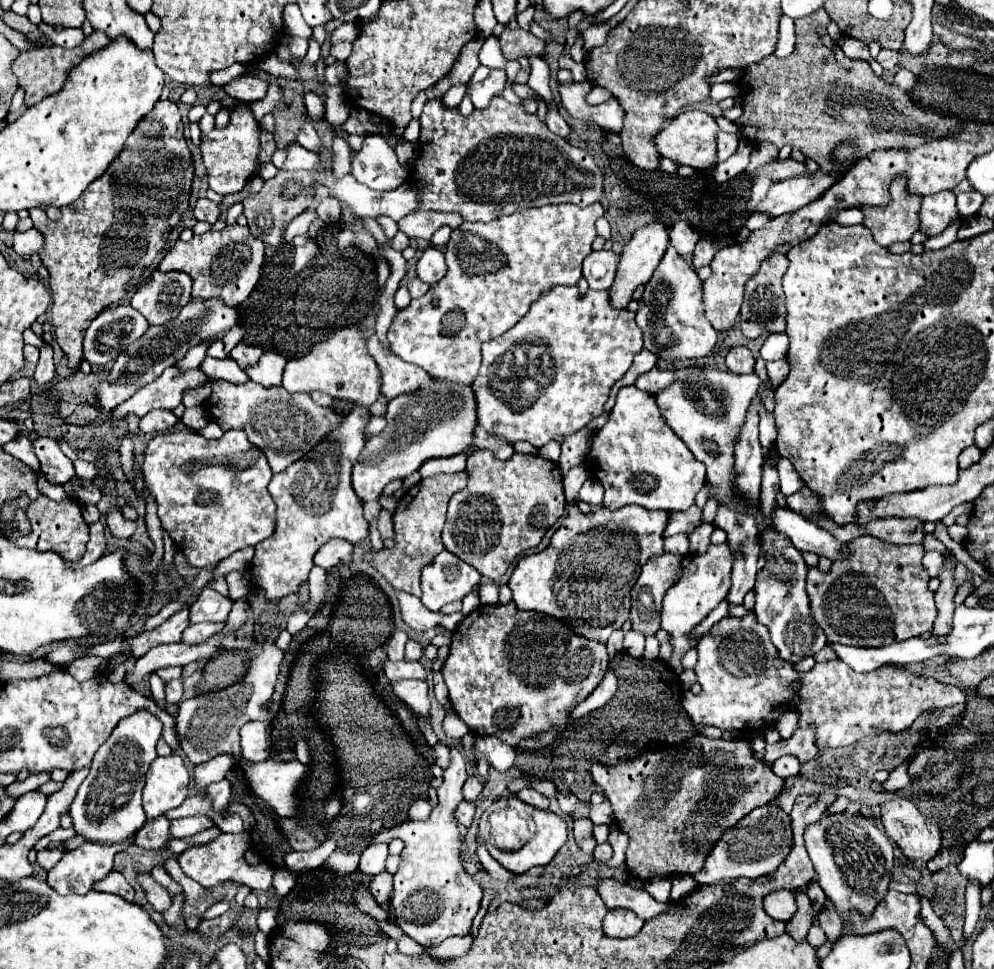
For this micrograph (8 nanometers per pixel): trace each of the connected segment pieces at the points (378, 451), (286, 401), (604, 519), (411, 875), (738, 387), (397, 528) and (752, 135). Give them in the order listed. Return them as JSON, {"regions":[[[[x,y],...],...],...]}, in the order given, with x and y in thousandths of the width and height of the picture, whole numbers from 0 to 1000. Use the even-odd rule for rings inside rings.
{"regions":[[[[435,393],[433,399],[423,401],[421,406],[412,408],[402,408],[392,414],[390,418],[390,443],[384,449],[372,451],[370,461],[370,472],[364,472],[356,478],[354,482],[354,503],[362,517],[378,517],[384,511],[384,505],[398,492],[406,494],[412,488],[416,488],[431,472],[453,472],[465,465],[475,465],[475,447],[479,441],[479,414],[475,412],[475,399],[461,399],[461,397],[451,397],[447,393]],[[392,455],[406,455],[406,463],[398,463]]],[[[217,393],[211,412],[205,416],[207,426],[225,443],[247,445],[252,457],[262,461],[276,488],[286,486],[292,478],[302,474],[318,455],[322,455],[334,441],[338,441],[344,430],[332,420],[320,420],[312,414],[310,406],[290,406],[286,399],[264,399],[256,393],[245,397],[235,397],[231,393]]],[[[580,519],[570,523],[567,542],[555,552],[553,562],[539,571],[529,573],[521,579],[519,587],[513,593],[511,606],[521,628],[535,628],[559,639],[569,639],[575,643],[579,655],[610,664],[612,657],[626,647],[634,635],[634,608],[640,602],[646,583],[656,575],[668,569],[668,546],[672,542],[672,527],[652,527],[642,521],[630,521],[628,525],[610,525],[600,523],[594,529],[584,529]]],[[[451,769],[453,789],[447,796],[447,808],[441,814],[441,833],[427,849],[404,849],[378,861],[373,869],[391,870],[397,865],[406,868],[404,889],[396,901],[394,936],[400,957],[425,977],[441,975],[455,965],[471,965],[475,948],[483,938],[485,917],[469,903],[463,891],[465,862],[457,845],[457,833],[465,827],[465,810],[469,806],[469,781],[463,771]]],[[[712,381],[696,387],[688,385],[676,399],[658,408],[672,439],[676,439],[676,443],[684,449],[700,474],[710,480],[714,511],[720,509],[724,519],[732,519],[740,525],[744,525],[744,513],[736,513],[736,455],[740,455],[744,434],[748,434],[753,414],[761,410],[763,397],[765,389],[761,385],[736,387],[730,383]]],[[[469,484],[463,488],[453,488],[453,490],[437,490],[431,494],[425,494],[421,501],[410,505],[410,509],[400,517],[400,523],[394,531],[396,538],[396,564],[394,567],[368,567],[366,569],[366,579],[370,579],[388,600],[400,608],[408,610],[412,614],[423,616],[423,589],[435,577],[447,567],[443,548],[449,538],[449,525],[451,517],[459,507],[465,507],[471,498],[471,488]]],[[[829,7],[799,24],[799,55],[789,61],[769,59],[751,69],[742,84],[748,98],[748,117],[740,129],[753,146],[773,146],[783,154],[795,150],[805,156],[817,156],[817,164],[825,172],[833,172],[835,156],[845,146],[865,146],[865,162],[869,162],[869,158],[881,154],[918,154],[918,150],[928,150],[934,141],[954,137],[966,125],[964,121],[924,112],[913,94],[889,86],[871,63],[851,59],[831,32],[835,18]]]]}

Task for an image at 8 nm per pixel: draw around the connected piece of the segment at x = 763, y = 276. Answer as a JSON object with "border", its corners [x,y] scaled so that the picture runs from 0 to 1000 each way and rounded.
{"border":[[[777,261],[765,271],[763,282],[751,292],[751,302],[748,302],[748,313],[746,313],[746,323],[744,323],[744,340],[753,350],[763,350],[773,344],[789,342],[789,300],[787,300],[787,286],[793,278],[793,265],[789,261]]]}

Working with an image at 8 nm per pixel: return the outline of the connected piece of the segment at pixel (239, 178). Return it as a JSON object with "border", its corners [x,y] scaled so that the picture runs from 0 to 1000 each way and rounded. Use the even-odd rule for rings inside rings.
{"border":[[[243,108],[231,119],[231,127],[227,133],[215,133],[209,139],[203,139],[203,164],[205,172],[209,174],[211,195],[221,201],[231,201],[243,197],[247,187],[260,172],[260,160],[264,156],[262,150],[262,133],[254,119],[254,115]]]}

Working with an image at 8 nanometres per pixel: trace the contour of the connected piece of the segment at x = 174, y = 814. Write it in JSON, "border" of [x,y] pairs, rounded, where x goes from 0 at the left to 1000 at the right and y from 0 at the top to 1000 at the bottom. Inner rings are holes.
{"border":[[[195,820],[191,825],[187,825],[179,835],[173,835],[173,837],[167,837],[165,843],[169,845],[181,845],[181,843],[189,843],[189,841],[211,841],[215,843],[213,839],[213,831],[211,831],[211,825],[207,820]]]}

